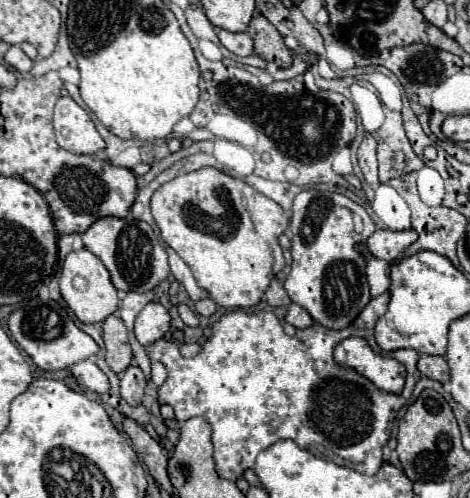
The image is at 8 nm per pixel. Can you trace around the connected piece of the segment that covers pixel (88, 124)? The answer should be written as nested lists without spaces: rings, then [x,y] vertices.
[[[59,91],[53,107],[53,131],[57,143],[71,153],[87,155],[105,149],[105,141],[97,133],[91,117],[71,99],[70,91],[67,95],[61,95]]]

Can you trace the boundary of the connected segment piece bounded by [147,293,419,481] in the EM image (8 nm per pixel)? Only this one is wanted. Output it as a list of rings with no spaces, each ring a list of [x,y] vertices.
[[[383,293],[379,297],[373,297],[349,327],[335,331],[315,323],[313,327],[299,329],[295,337],[285,335],[279,319],[271,311],[259,311],[253,315],[247,315],[245,311],[231,311],[213,325],[213,337],[207,339],[201,353],[191,359],[181,357],[175,341],[159,339],[147,347],[149,359],[161,361],[167,367],[167,379],[159,387],[159,403],[169,403],[175,409],[177,421],[185,421],[193,415],[207,419],[213,431],[215,469],[217,475],[223,479],[237,481],[239,477],[243,477],[247,469],[253,469],[257,455],[273,443],[271,427],[273,425],[279,427],[285,421],[291,421],[295,425],[297,435],[303,429],[303,449],[307,449],[315,457],[331,461],[341,467],[349,467],[363,475],[375,475],[383,465],[381,449],[391,437],[391,425],[395,421],[395,413],[407,403],[415,383],[419,381],[419,371],[417,371],[419,353],[413,349],[397,349],[387,353],[405,365],[407,379],[401,393],[385,393],[377,389],[369,379],[359,375],[355,369],[337,365],[333,359],[333,349],[339,341],[357,335],[367,339],[377,353],[385,353],[375,343],[373,329],[379,315],[385,313],[387,305],[389,305],[389,293]]]

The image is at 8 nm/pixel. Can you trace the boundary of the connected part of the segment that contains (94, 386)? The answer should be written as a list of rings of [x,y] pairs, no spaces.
[[[85,359],[85,361],[79,361],[71,367],[71,373],[75,377],[75,381],[89,389],[89,391],[95,391],[99,395],[103,395],[105,391],[109,391],[109,379],[107,375],[95,365],[93,359]]]

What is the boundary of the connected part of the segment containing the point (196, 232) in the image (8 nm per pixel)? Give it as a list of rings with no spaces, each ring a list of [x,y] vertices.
[[[203,167],[161,185],[151,197],[151,213],[157,227],[161,229],[163,241],[189,265],[197,285],[225,309],[255,307],[269,287],[269,281],[285,267],[277,239],[289,227],[289,219],[283,215],[281,205],[255,191],[249,183],[235,179],[215,167]]]

